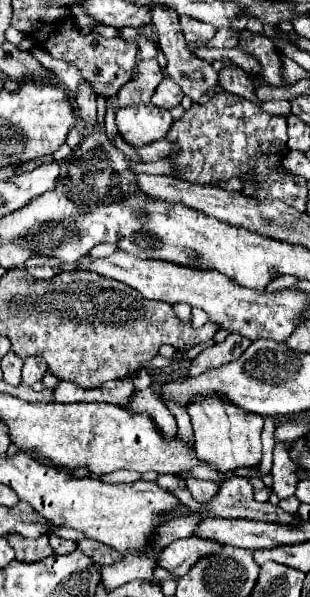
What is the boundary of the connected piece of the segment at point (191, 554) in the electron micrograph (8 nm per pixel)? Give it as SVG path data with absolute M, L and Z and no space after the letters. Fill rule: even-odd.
M196 536L180 538L160 552L158 566L180 578L194 566L198 558L202 558L204 554L212 554L220 548L222 546L216 542L202 542L202 538L196 538Z

